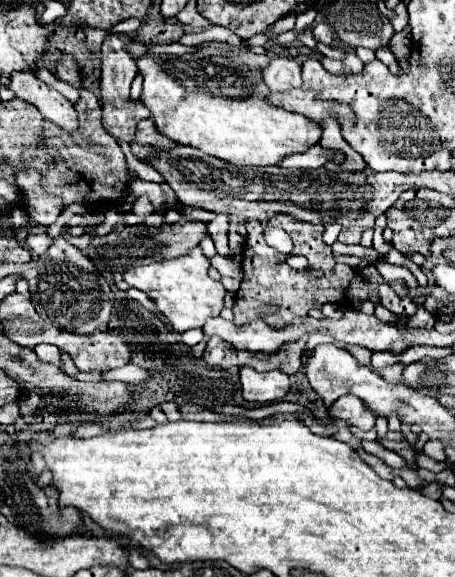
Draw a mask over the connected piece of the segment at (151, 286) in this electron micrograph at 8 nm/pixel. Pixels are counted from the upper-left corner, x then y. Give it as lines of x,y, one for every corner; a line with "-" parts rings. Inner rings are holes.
197,245
187,255
181,255
177,259
133,267
123,273
123,279
131,287
147,293
155,301
157,309
171,321
173,329
177,333
183,333
187,329
203,327
203,323
209,317
217,317
223,309
223,297
227,291
219,281
213,281
207,275
207,271
209,271
209,259
203,255
201,247

